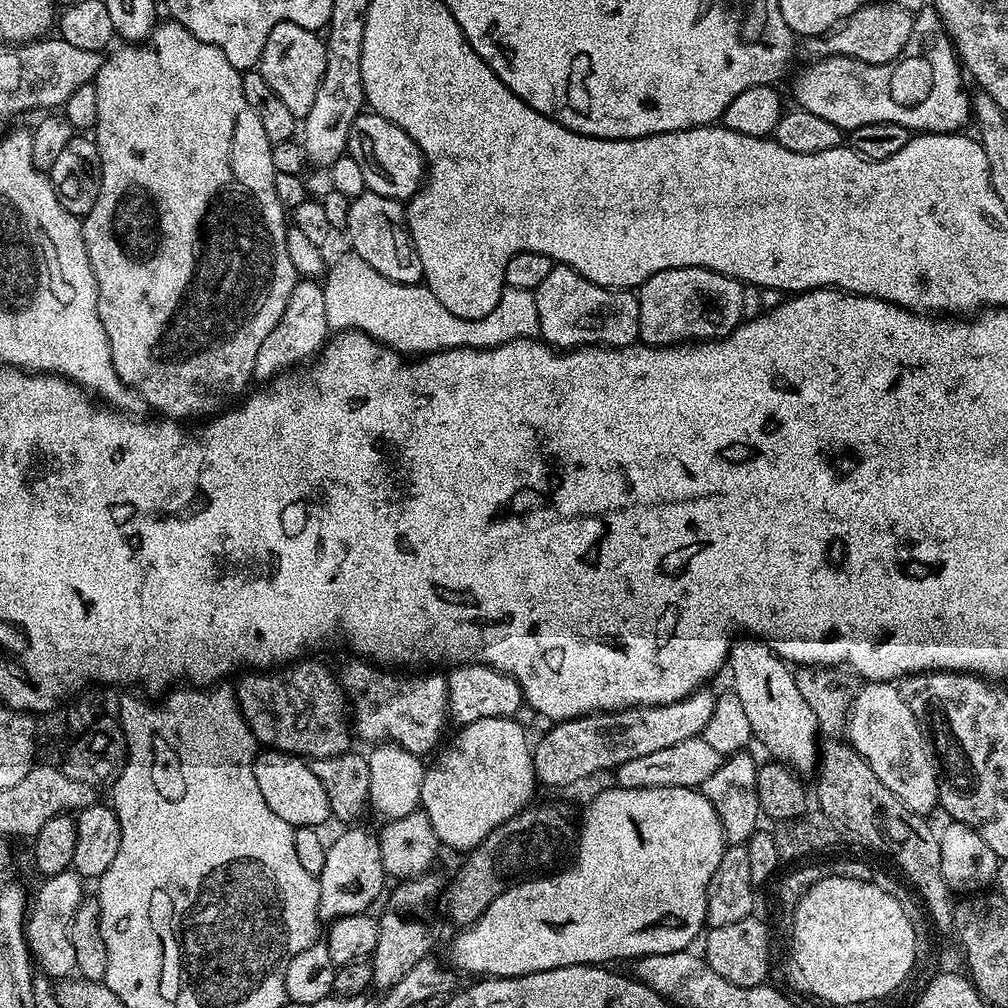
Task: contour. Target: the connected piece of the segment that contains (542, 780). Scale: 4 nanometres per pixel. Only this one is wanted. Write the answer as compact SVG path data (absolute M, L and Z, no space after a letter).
M701 690L692 693L684 700L678 702L670 702L669 704L659 704L658 706L646 706L645 708L621 708L619 712L592 712L589 716L579 716L573 720L561 720L551 725L552 729L541 738L540 741L535 741L534 751L532 753L532 761L534 762L534 770L536 771L536 779L541 785L549 784L552 788L568 788L571 784L576 784L579 780L584 780L587 776L592 776L595 772L604 772L607 770L615 770L622 762L630 762L630 758L642 758L646 754L654 754L654 750L666 750L666 746L675 746L678 742L686 742L686 738L694 738L701 735L707 722L710 721L710 716L714 712L714 706L717 698L717 693Z

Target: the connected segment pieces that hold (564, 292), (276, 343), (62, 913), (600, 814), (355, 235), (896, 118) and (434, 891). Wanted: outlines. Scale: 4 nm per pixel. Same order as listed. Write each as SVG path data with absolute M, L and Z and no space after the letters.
M556 264L535 290L538 322L543 343L557 350L585 346L626 348L640 340L638 326L639 295L632 290L603 288L565 264Z
M312 278L297 279L294 290L286 302L286 310L282 314L282 318L278 318L278 326L274 326L274 330L270 330L270 334L266 334L262 347L258 349L258 358L254 358L253 381L271 381L273 378L295 369L292 368L295 364L300 364L303 360L308 359L311 361L323 349L329 336L330 329L326 320L323 287Z
M74 871L54 874L43 881L30 904L24 932L28 937L28 947L35 967L53 981L60 982L76 972L74 962L74 942L72 941L72 919L78 906L86 898L85 881Z
M609 786L589 802L584 821L579 821L576 868L526 880L497 896L476 924L457 931L452 960L462 971L473 972L473 977L499 978L575 964L604 966L607 960L632 962L641 956L691 949L705 927L710 878L722 862L725 847L722 822L703 791Z
M367 190L349 199L350 214L346 235L351 251L357 252L383 278L392 283L419 284L423 281L422 258L418 258L412 235L408 233L408 217L403 203Z
M929 6L915 13L910 38L898 54L885 64L862 62L849 56L826 56L811 61L812 65L796 80L796 100L801 109L826 119L845 133L853 132L858 126L870 126L870 122L894 122L916 134L933 132L959 133L972 115L970 92L964 89L965 73L952 47L952 41L944 31L944 23L935 8Z
M429 870L423 876L397 883L384 913L379 913L378 946L370 957L372 982L377 989L394 986L394 982L399 982L408 971L414 970L418 962L433 955L432 951L440 940L440 920L442 921L437 905L436 908L432 905L432 900L439 901L442 896L442 880L434 873L435 871Z

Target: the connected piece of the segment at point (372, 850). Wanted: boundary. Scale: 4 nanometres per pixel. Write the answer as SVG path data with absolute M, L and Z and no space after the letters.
M352 826L341 834L340 840L328 844L326 863L319 877L318 910L320 920L331 922L343 916L367 913L368 908L380 896L386 873L380 861L380 841L375 835L363 832L360 826Z

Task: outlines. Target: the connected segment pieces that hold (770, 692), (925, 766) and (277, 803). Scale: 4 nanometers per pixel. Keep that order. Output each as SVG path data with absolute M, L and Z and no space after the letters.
M760 638L733 639L732 649L726 654L729 667L732 666L730 688L746 710L753 737L768 747L773 761L785 764L797 774L805 774L811 768L813 771L818 764L820 727L798 690L795 671Z
M868 682L861 687L848 717L847 743L878 774L882 786L897 796L906 807L927 817L940 802L940 778L933 753L920 724L910 714L906 698L892 682Z
M261 751L256 758L256 777L258 790L262 790L262 798L266 798L266 806L270 806L270 810L293 829L320 828L329 823L332 811L326 790L322 790L322 782L318 782L307 759L292 756L289 752Z

